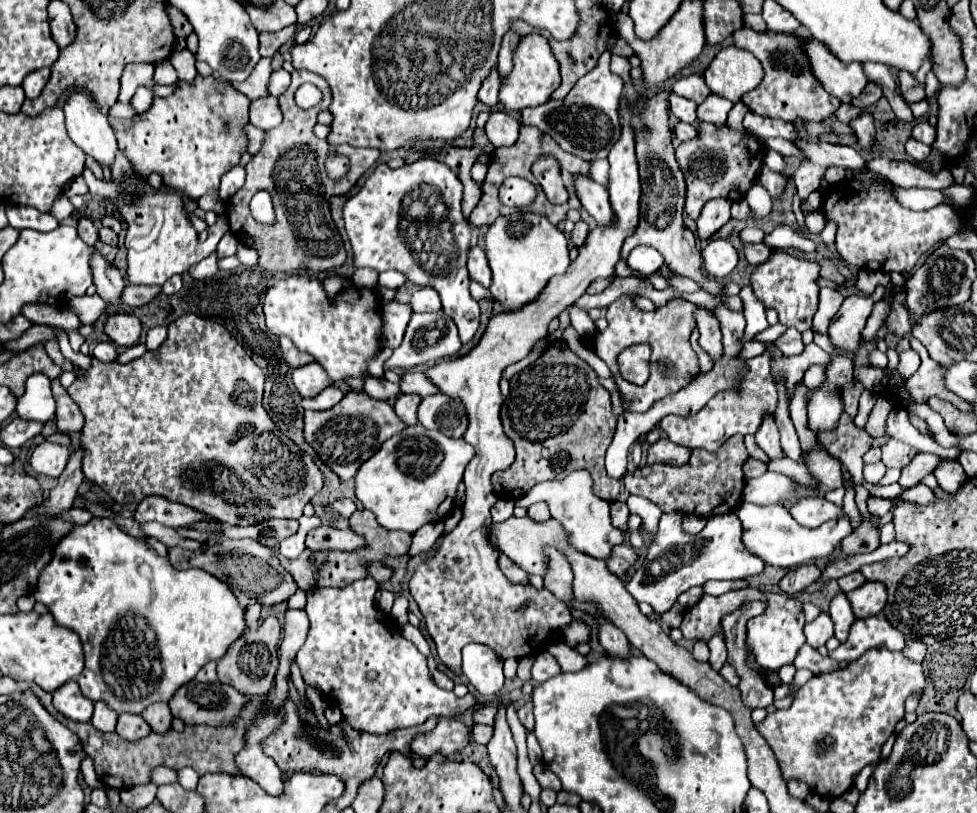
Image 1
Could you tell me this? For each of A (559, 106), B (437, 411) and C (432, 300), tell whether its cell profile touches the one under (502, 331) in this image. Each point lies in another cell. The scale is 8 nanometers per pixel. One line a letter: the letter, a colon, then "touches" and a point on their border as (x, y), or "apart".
A: touches (620, 131)
B: touches (463, 405)
C: apart

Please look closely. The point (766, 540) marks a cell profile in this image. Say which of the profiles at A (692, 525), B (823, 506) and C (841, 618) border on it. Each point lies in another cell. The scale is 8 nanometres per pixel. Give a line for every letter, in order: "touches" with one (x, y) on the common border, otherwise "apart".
A: apart
B: touches (811, 528)
C: apart

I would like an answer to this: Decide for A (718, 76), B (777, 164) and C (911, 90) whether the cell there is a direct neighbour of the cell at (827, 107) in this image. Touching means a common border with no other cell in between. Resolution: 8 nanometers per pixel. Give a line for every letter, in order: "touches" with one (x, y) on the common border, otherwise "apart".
A: touches (760, 66)
B: apart
C: apart

